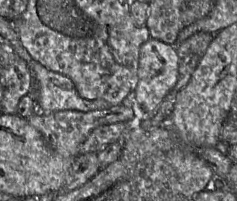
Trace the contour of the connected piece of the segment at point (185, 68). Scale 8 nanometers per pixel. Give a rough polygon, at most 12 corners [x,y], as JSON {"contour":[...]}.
{"contour":[[198,32],[178,44],[177,93],[191,79],[214,35]]}

